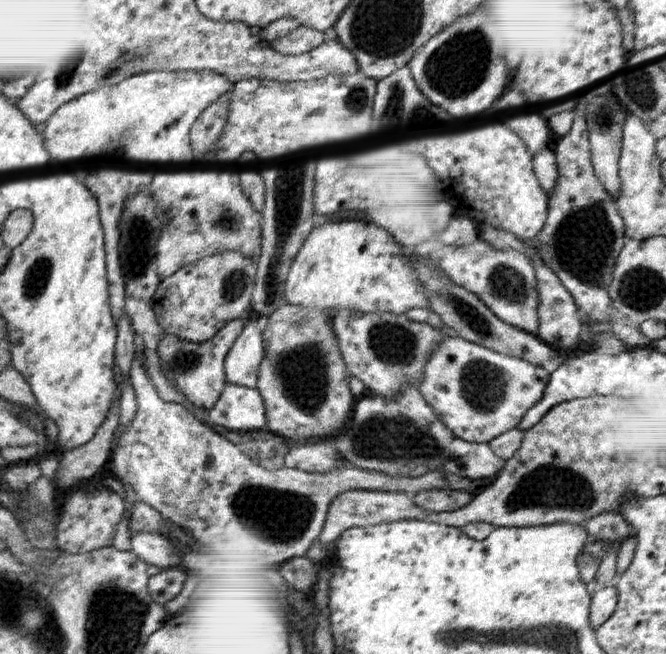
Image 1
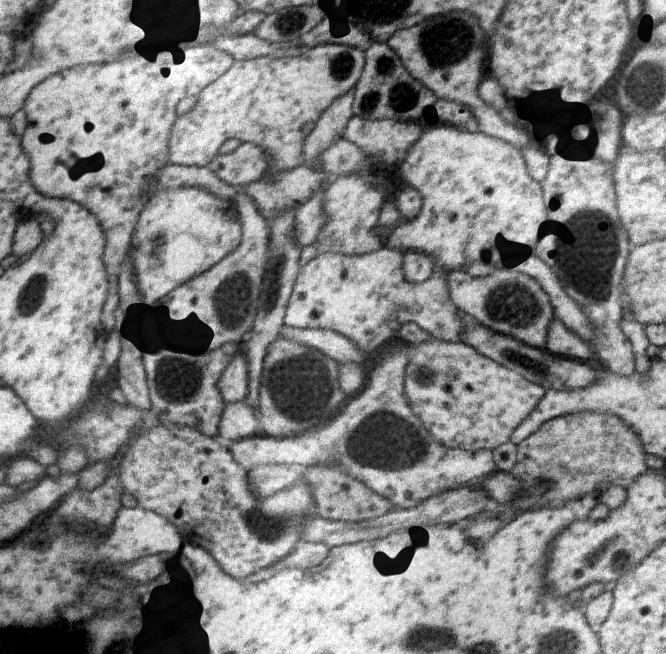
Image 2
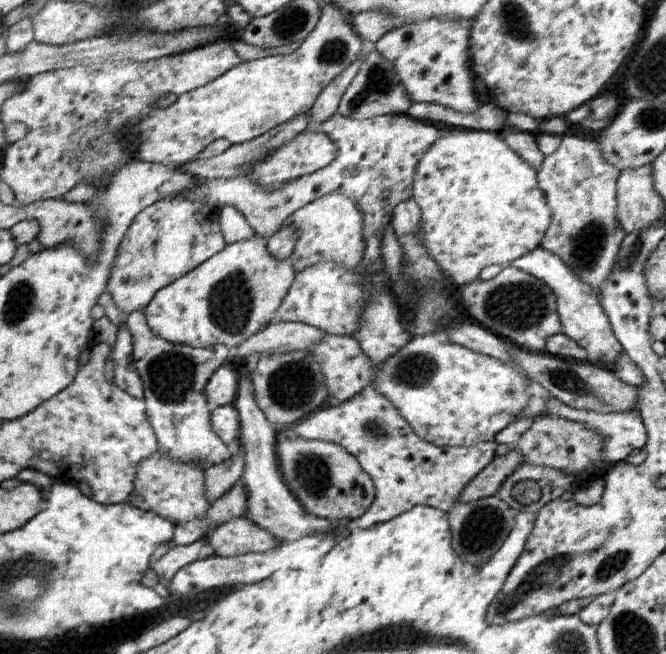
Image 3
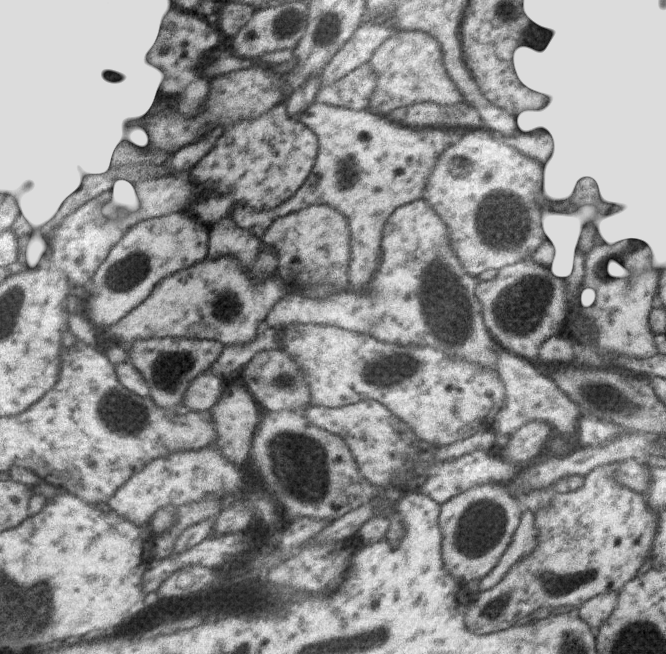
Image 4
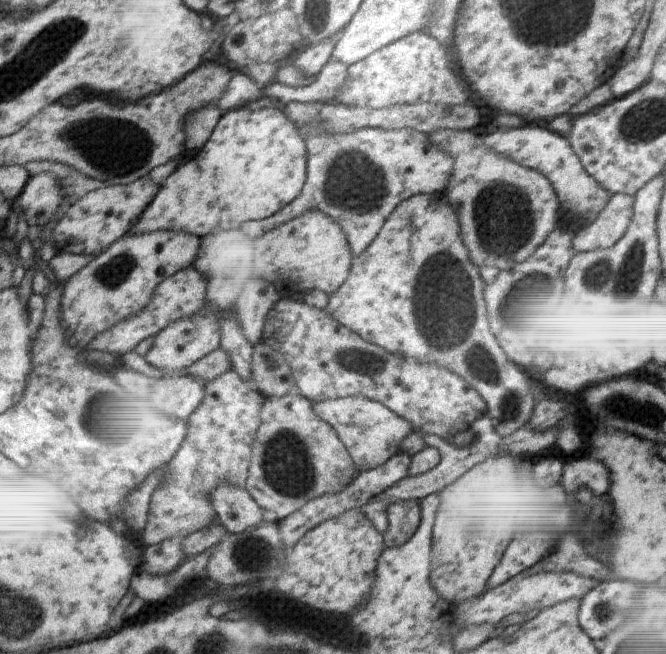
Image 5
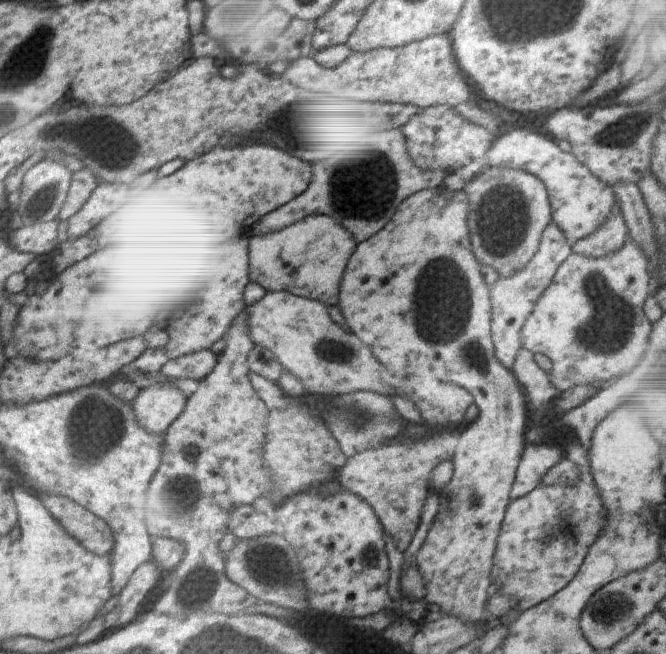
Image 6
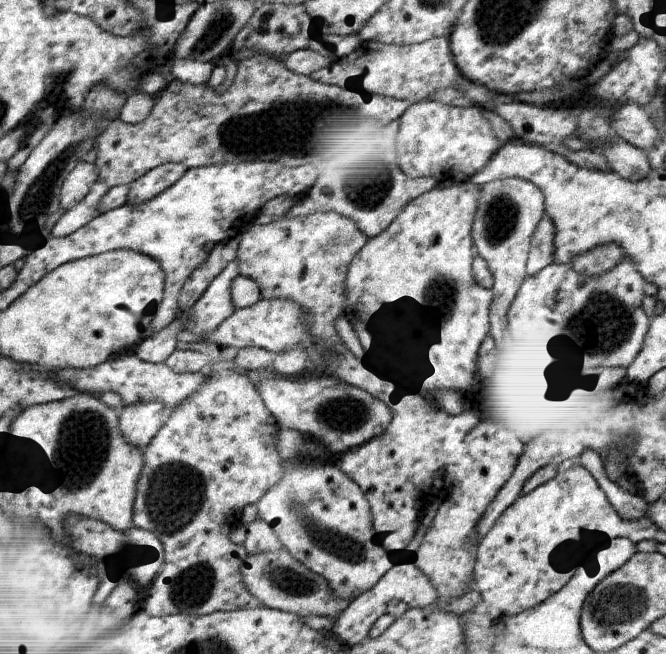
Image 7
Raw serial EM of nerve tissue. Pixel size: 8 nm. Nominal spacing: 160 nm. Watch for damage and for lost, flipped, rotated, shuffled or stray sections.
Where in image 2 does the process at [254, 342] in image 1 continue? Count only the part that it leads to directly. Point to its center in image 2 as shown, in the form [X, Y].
[236, 383]

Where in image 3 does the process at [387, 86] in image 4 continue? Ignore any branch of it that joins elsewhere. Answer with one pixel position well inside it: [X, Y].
[430, 57]

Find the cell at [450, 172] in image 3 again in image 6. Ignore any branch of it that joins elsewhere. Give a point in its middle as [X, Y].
[509, 209]

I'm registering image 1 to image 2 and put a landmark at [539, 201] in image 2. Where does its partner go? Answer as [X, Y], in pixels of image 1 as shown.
[536, 185]

